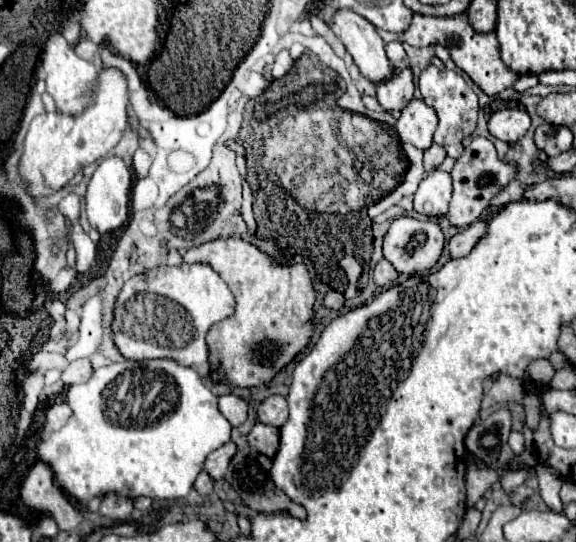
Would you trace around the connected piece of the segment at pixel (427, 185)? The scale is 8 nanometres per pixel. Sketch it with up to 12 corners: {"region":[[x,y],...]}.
{"region":[[434,169],[414,195],[424,217],[444,217],[452,197],[450,173]]}

